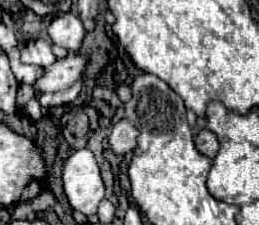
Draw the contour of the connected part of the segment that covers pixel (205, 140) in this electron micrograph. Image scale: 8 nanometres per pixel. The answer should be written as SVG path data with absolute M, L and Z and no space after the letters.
M200 130L194 138L194 144L196 144L196 150L208 158L214 158L218 152L218 138L210 130Z

